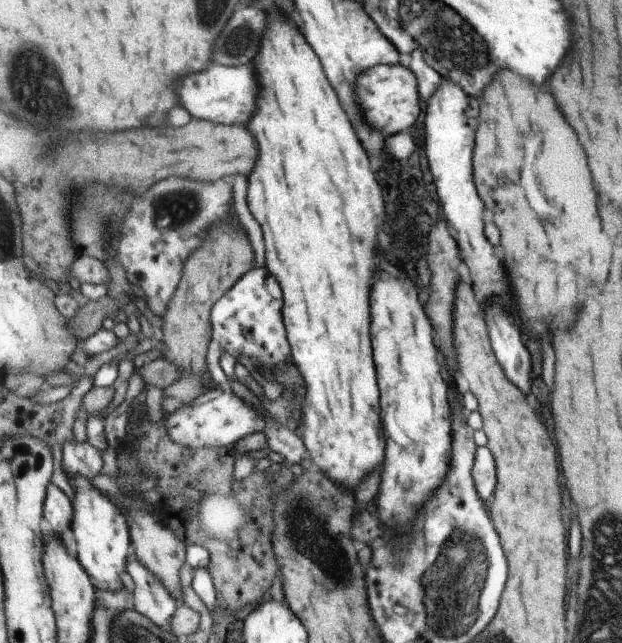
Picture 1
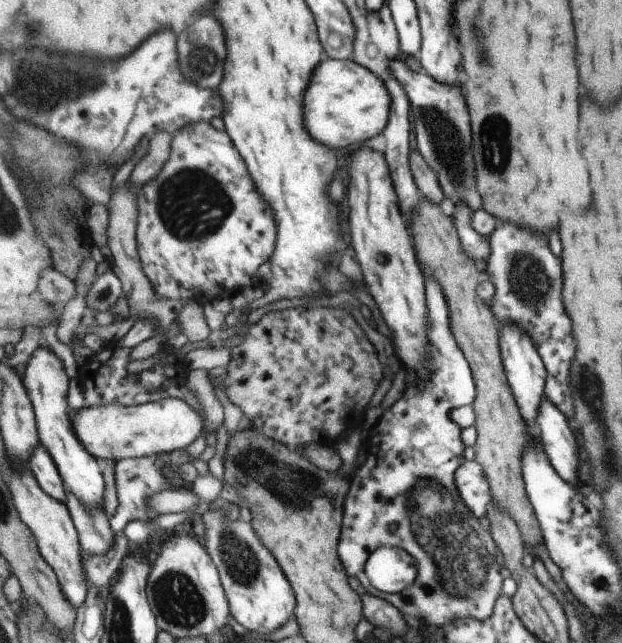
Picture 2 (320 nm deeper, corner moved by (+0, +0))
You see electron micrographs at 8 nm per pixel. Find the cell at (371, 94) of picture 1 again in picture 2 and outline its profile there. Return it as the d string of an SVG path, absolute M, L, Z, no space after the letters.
M329 57L315 70L311 94L307 90L305 124L313 140L337 150L337 146L345 148L357 142L367 142L383 132L390 121L391 103L386 84L371 69L357 64L352 58L333 60Z

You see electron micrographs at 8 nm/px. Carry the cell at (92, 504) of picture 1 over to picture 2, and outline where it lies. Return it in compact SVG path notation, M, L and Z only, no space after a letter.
M43 344L33 353L31 360L22 371L27 394L34 404L35 414L38 420L40 442L47 452L53 456L59 474L63 478L65 486L71 488L71 492L87 506L87 508L103 508L103 496L105 496L105 478L103 478L100 462L85 448L79 436L75 434L72 420L73 413L69 408L68 395L70 392L70 370L65 368L63 360L47 344Z

